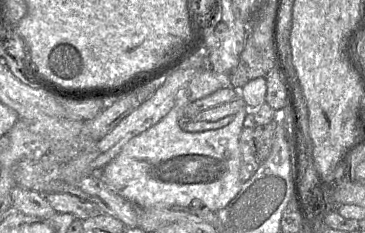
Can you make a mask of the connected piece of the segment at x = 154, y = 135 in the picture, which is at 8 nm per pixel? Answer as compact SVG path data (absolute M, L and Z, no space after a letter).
M209 67L199 69L192 79L178 91L175 104L170 112L159 123L127 142L120 153L98 173L99 180L139 208L187 208L191 207L193 202L200 202L201 205L216 213L226 207L242 188L239 137L244 128L243 122L246 114L251 109L247 106L242 108L235 114L230 124L216 130L192 133L183 131L179 126L184 109L188 104L225 87L231 87L230 74L216 73Z

